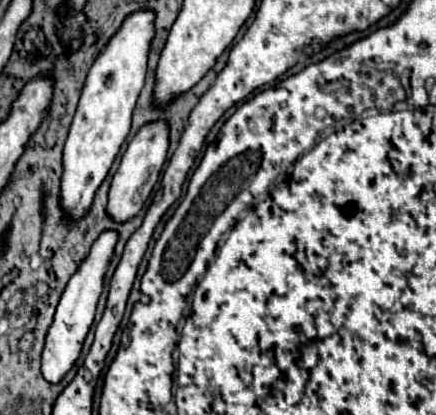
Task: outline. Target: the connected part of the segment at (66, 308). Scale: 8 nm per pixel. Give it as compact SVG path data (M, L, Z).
M104 230L92 244L88 256L82 260L82 264L78 266L78 270L72 274L72 278L68 280L60 302L56 306L56 314L52 320L52 326L46 332L46 342L42 348L42 376L56 384L60 382L66 372L74 366L76 358L80 356L82 350L82 342L94 322L94 314L96 314L96 304L98 298L102 294L102 286L104 286L104 274L110 266L110 258L114 254L114 246L118 242L118 232L116 230Z

